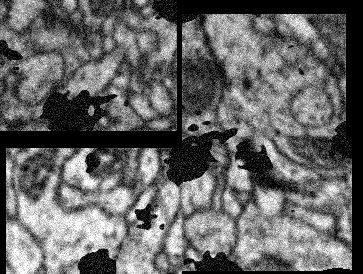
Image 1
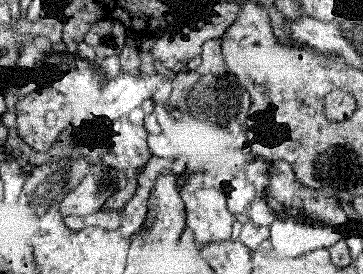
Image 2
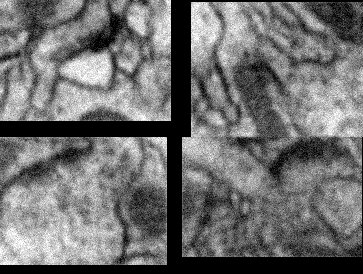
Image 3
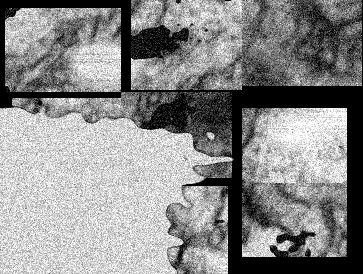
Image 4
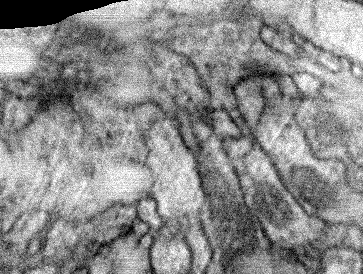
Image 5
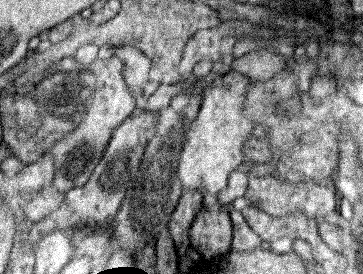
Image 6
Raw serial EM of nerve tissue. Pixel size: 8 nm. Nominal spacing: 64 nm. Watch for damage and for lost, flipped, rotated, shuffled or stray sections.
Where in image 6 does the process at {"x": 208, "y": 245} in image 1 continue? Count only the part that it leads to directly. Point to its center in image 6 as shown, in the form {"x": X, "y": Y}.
{"x": 210, "y": 233}

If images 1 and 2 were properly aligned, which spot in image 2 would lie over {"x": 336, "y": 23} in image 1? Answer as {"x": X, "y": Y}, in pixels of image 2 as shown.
{"x": 358, "y": 31}

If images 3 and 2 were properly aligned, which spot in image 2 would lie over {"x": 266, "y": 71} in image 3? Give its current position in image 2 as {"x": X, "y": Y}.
{"x": 136, "y": 234}

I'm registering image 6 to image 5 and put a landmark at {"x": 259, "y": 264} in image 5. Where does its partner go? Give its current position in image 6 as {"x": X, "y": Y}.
{"x": 125, "y": 237}

